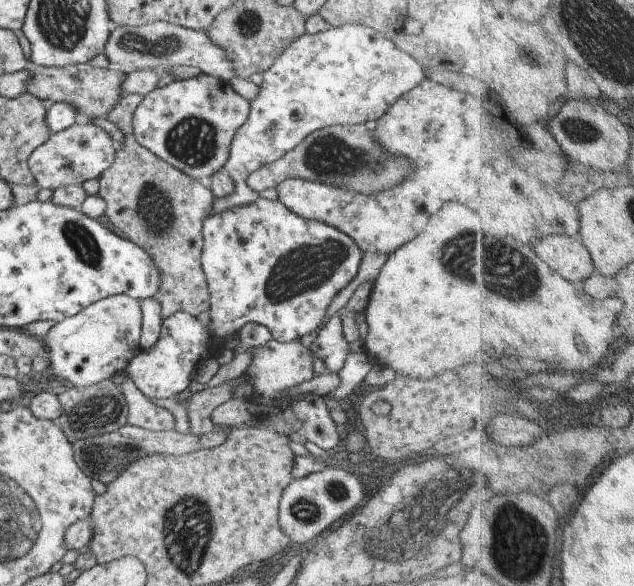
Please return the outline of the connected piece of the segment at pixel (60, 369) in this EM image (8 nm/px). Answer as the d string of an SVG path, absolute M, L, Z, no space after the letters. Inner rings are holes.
M126 294L105 297L71 318L63 319L41 338L48 352L47 358L51 361L46 375L85 388L109 378L117 370L123 371L139 350L141 321L140 301Z

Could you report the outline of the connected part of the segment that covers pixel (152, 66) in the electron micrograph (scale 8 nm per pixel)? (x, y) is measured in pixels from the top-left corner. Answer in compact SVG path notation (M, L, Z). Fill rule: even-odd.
M155 21L140 27L119 25L108 34L104 50L109 64L123 68L126 71L166 70L176 65L198 68L203 74L222 81L233 78L230 59L215 46L201 31L194 31L176 24Z

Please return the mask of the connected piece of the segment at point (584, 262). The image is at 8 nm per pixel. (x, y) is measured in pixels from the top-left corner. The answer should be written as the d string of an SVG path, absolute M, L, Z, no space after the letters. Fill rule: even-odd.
M549 235L537 238L533 250L569 282L583 282L597 273L592 254L579 236Z

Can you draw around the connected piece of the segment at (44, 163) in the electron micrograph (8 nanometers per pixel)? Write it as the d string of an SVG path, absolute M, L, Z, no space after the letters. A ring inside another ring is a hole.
M78 120L62 131L51 133L43 144L31 152L28 167L41 189L81 185L85 180L97 178L113 162L116 144L100 127Z

